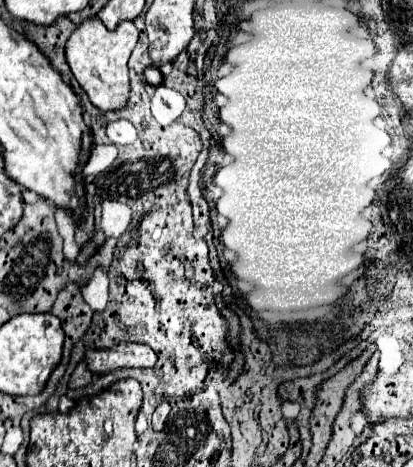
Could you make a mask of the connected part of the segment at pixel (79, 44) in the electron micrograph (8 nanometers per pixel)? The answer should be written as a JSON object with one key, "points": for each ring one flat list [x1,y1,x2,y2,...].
{"points":[[96,16,82,20,66,42,66,60,74,78,80,82,90,102,100,110,118,110,128,102,128,58,138,42,138,30,134,22,122,22,116,30,108,30]]}

